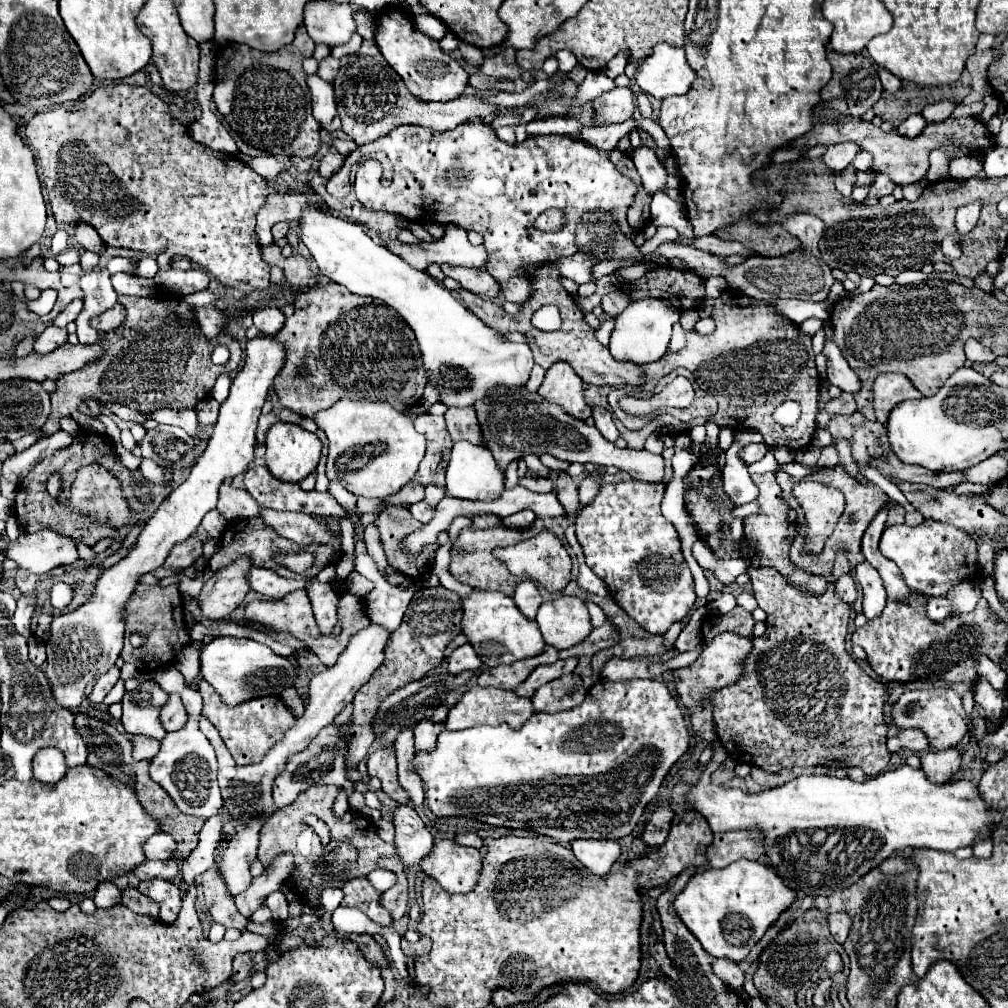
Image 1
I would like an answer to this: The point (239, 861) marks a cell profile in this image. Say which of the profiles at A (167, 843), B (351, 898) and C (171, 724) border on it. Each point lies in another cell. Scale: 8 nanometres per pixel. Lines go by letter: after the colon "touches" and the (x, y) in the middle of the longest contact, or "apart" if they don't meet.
A: apart
B: apart
C: apart

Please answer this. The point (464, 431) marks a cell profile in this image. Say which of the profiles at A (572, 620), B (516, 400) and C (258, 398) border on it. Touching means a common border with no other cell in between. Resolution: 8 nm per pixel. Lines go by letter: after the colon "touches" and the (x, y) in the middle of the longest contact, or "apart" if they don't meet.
A: apart
B: touches (479, 424)
C: apart

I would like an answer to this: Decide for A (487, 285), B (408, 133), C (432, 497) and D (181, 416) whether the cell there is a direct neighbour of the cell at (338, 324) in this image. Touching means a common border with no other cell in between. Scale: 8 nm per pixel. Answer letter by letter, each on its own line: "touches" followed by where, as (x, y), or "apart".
A: apart
B: apart
C: apart
D: apart

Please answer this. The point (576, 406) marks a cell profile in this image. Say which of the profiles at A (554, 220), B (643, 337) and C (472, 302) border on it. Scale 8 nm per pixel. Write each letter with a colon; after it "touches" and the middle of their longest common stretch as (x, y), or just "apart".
A: apart
B: apart
C: touches (571, 368)

